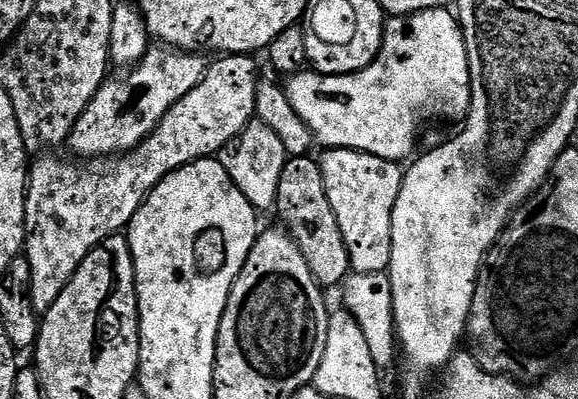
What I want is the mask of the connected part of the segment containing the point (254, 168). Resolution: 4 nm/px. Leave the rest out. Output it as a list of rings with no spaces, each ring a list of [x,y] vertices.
[[[250,122],[233,143],[221,149],[219,159],[229,177],[235,182],[235,186],[247,198],[247,202],[253,204],[258,213],[265,214],[268,208],[276,209],[283,170],[291,157],[283,146],[279,134],[275,134],[271,126]]]

